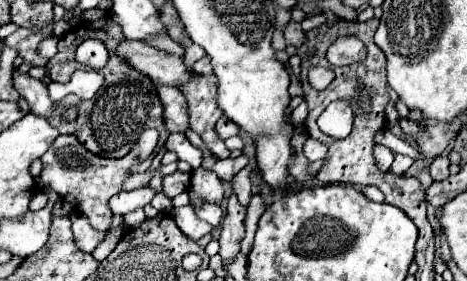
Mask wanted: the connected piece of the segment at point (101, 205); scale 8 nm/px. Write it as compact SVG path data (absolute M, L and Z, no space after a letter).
M146 129L138 141L132 145L132 151L122 159L106 159L86 151L74 135L58 135L50 149L40 157L42 173L40 179L52 187L62 201L72 203L76 211L84 213L90 225L96 231L108 231L112 225L112 213L108 209L108 199L122 189L124 179L130 175L128 169L136 163L142 163L149 157L157 146L159 133L156 129Z

